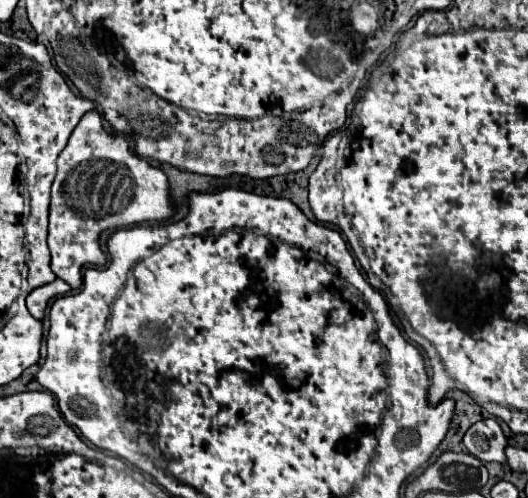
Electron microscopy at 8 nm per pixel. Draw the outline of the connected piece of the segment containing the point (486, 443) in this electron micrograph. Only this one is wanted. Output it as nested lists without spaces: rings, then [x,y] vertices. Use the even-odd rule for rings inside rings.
[[[495,418],[473,424],[465,432],[463,444],[481,462],[505,462],[507,438],[503,436],[503,430]]]

